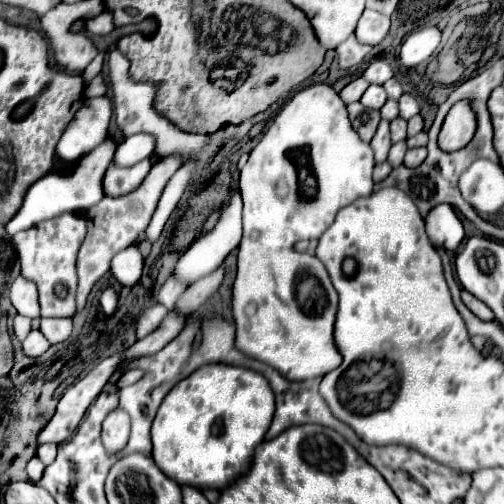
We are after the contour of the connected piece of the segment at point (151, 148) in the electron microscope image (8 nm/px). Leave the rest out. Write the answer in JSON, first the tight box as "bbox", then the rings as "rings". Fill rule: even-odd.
{"bbox":[115,134,155,166],"rings":[[[135,134],[125,138],[115,154],[117,166],[133,166],[145,158],[151,158],[155,152],[155,140],[149,134]]]}

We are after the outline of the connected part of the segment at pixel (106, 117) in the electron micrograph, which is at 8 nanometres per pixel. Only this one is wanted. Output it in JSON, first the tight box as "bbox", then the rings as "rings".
{"bbox":[57,96,112,163],"rings":[[[107,96],[87,98],[57,144],[57,156],[75,163],[108,136],[112,105]]]}

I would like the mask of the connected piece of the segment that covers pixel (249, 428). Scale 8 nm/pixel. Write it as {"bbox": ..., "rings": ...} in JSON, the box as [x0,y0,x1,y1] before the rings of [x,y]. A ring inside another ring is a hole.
{"bbox":[151,364,275,488],"rings":[[[205,364],[175,384],[165,396],[151,428],[153,458],[157,466],[177,484],[197,488],[225,488],[251,464],[257,444],[263,440],[275,412],[275,396],[265,376],[255,370],[231,364]]]}

